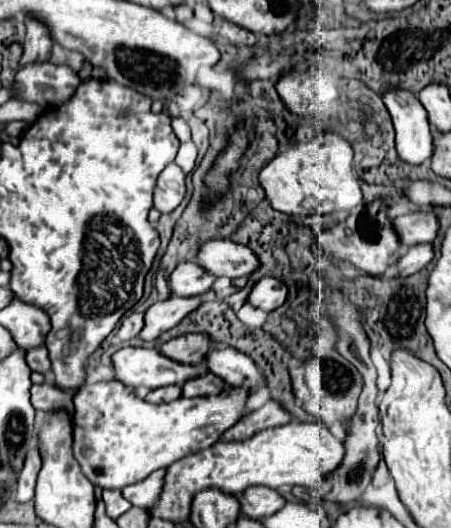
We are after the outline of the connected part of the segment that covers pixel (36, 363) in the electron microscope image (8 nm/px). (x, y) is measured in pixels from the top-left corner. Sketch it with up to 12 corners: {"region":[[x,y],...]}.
{"region":[[45,346],[27,350],[27,366],[45,374],[51,368]]}

